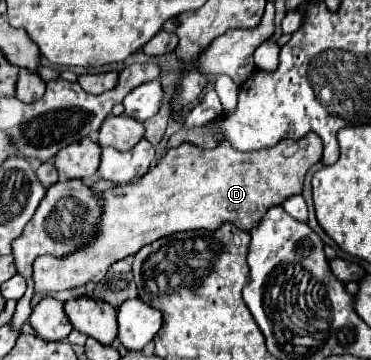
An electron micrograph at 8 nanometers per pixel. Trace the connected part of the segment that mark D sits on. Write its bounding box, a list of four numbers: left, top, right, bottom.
[32,131,322,295]

